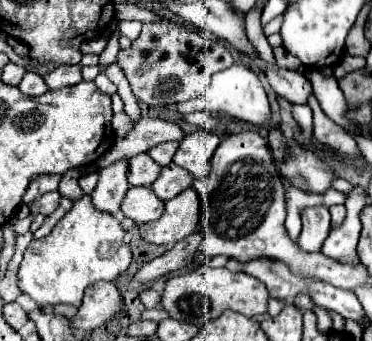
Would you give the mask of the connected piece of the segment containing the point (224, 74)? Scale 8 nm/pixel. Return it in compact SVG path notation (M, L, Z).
M232 65L230 69L216 73L212 77L212 83L210 83L206 95L184 101L184 103L176 103L176 109L182 115L192 113L192 111L224 111L240 121L252 123L262 129L270 129L270 103L268 103L266 91L264 91L258 75L244 65Z

